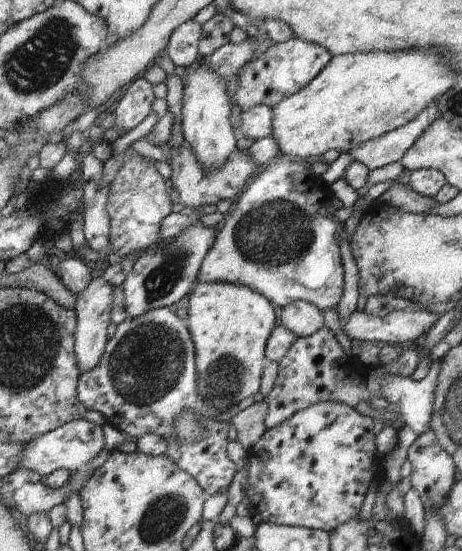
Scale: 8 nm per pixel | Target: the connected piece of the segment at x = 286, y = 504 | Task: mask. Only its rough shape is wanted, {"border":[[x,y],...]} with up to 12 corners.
{"border":[[324,401],[246,453],[258,522],[333,531],[382,478],[373,420]]}

